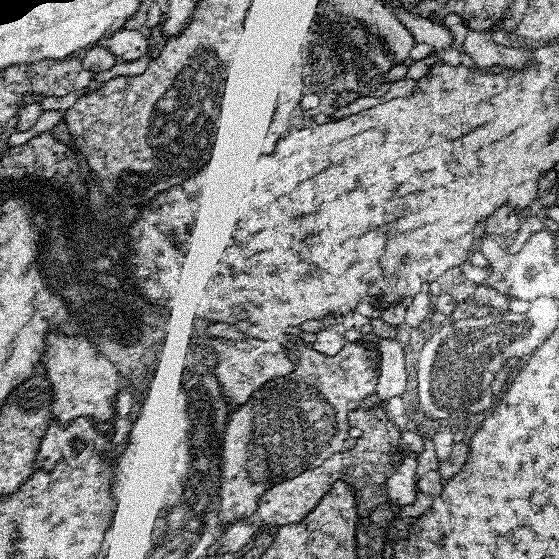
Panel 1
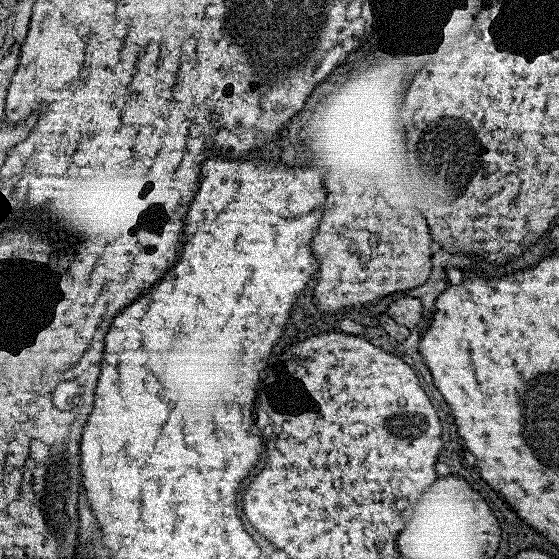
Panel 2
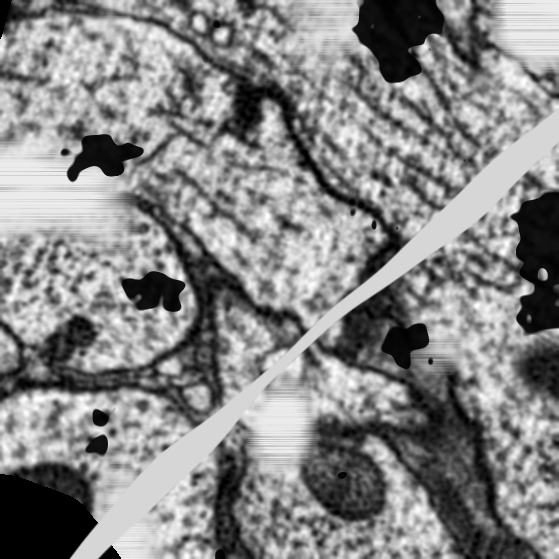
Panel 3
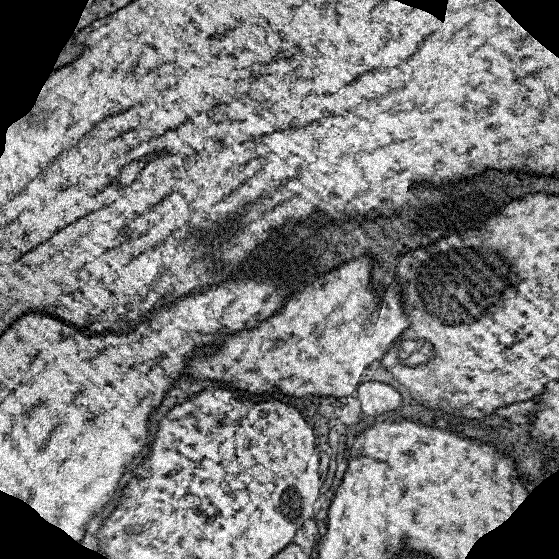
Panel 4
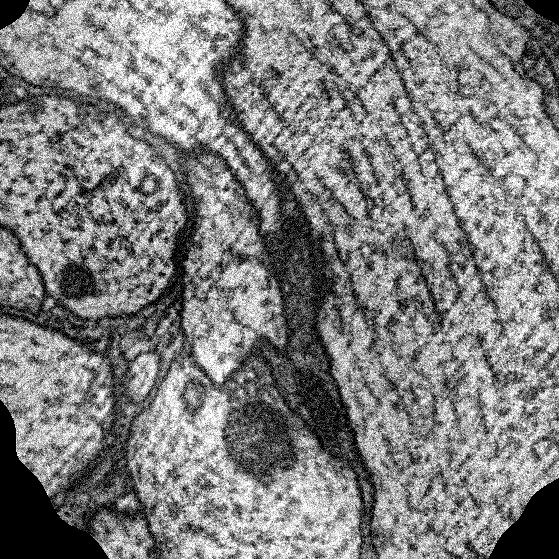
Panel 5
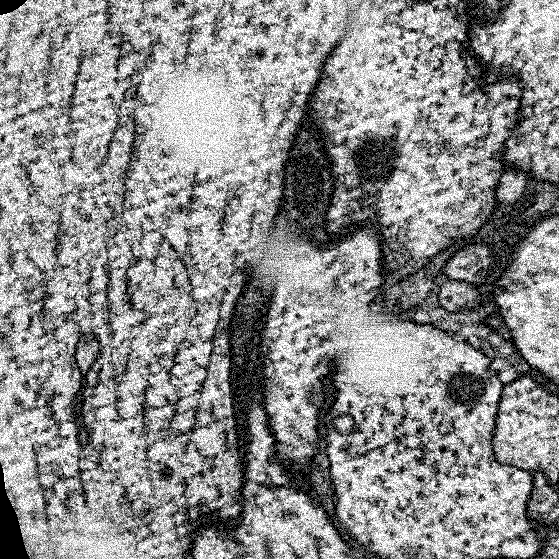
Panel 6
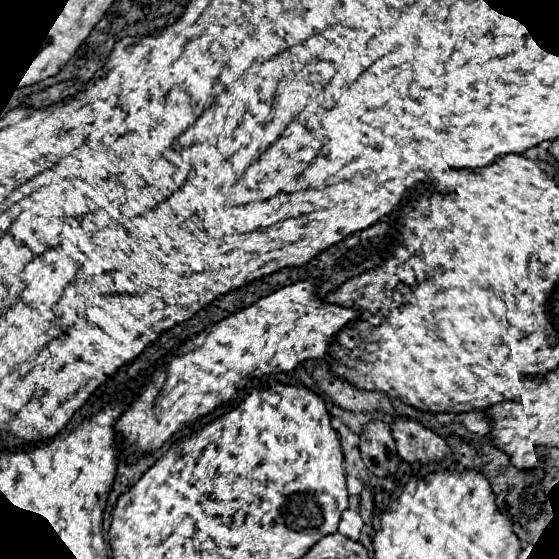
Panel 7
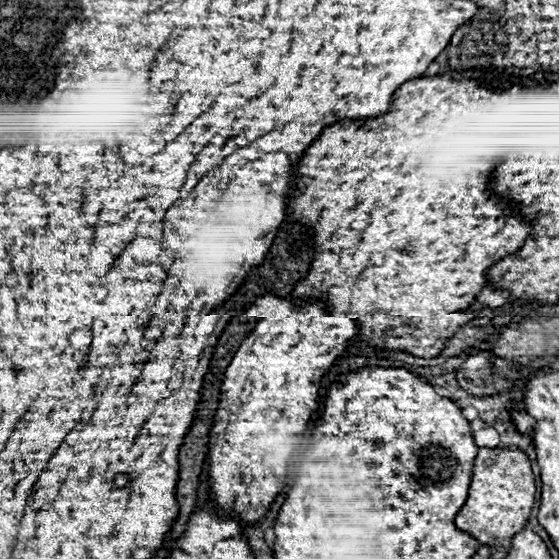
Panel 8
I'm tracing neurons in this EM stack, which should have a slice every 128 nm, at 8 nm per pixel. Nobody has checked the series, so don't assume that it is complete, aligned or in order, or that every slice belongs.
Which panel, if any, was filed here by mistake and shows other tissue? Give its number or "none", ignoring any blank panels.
1

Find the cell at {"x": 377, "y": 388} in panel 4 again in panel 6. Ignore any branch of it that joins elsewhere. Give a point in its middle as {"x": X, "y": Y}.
{"x": 471, "y": 264}

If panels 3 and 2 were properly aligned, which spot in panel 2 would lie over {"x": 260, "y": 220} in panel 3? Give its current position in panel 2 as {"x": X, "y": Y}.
{"x": 237, "y": 297}

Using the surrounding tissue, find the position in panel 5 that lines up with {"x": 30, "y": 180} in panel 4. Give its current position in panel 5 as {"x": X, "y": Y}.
{"x": 409, "y": 23}

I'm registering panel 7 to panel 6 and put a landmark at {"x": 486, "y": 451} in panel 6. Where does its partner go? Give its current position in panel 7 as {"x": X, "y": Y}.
{"x": 264, "y": 558}

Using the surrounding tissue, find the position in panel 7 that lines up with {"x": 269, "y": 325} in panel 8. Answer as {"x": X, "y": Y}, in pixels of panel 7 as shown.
{"x": 247, "y": 320}

